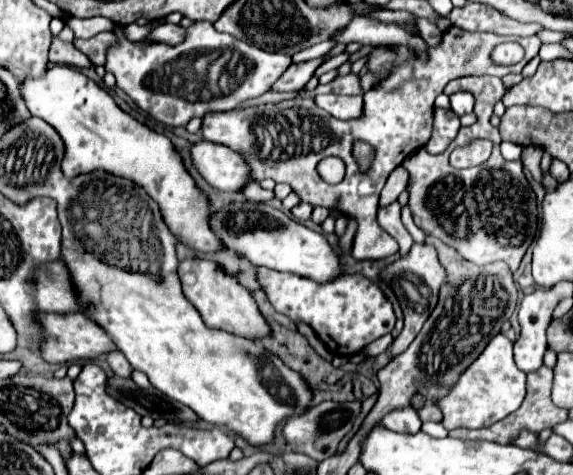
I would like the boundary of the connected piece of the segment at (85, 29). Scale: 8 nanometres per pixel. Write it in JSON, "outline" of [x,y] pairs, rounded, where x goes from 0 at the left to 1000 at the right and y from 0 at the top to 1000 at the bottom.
{"outline":[[[126,36],[115,44],[115,53],[129,65],[129,78],[140,78],[140,82],[157,82],[178,65],[195,65],[199,61],[199,48],[185,36],[157,36],[157,40],[136,40],[136,36]]]}

